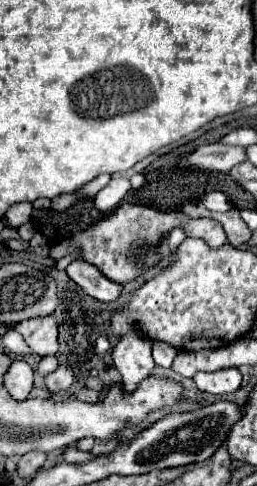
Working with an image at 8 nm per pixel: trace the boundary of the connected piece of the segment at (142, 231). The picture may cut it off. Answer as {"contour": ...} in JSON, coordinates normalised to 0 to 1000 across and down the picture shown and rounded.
{"contour":[[[486,416],[455,428],[447,440],[432,440],[401,453],[377,453],[339,473],[300,477],[300,481],[253,490],[245,498],[214,502],[198,510],[198,527],[230,535],[245,527],[276,527],[276,523],[307,519],[307,527],[331,539],[370,543],[401,568],[416,568],[424,576],[471,584],[471,580],[518,576],[556,556],[595,551],[619,539],[611,527],[603,527],[611,494],[689,467],[720,469],[728,486],[790,490],[829,510],[852,510],[883,498],[883,486],[875,486],[868,469],[844,453],[821,453],[821,449],[743,453],[708,434],[630,436],[603,432],[603,428],[580,428],[580,424],[556,424],[556,420]]]}

